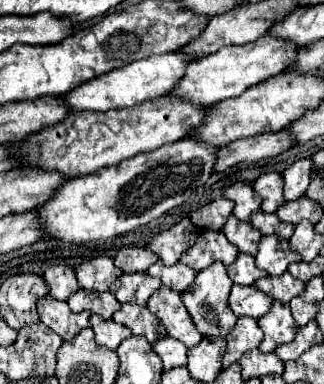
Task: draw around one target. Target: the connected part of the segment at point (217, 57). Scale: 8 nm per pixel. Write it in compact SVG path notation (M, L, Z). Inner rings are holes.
M263 35L261 39L247 45L223 47L217 53L197 59L197 63L189 63L189 71L185 71L185 79L181 79L181 87L177 87L177 91L173 91L173 95L169 97L179 97L197 107L211 105L229 97L237 97L251 85L257 85L285 71L285 67L289 67L295 59L295 49L297 47L293 47L291 43L273 39L269 35Z

